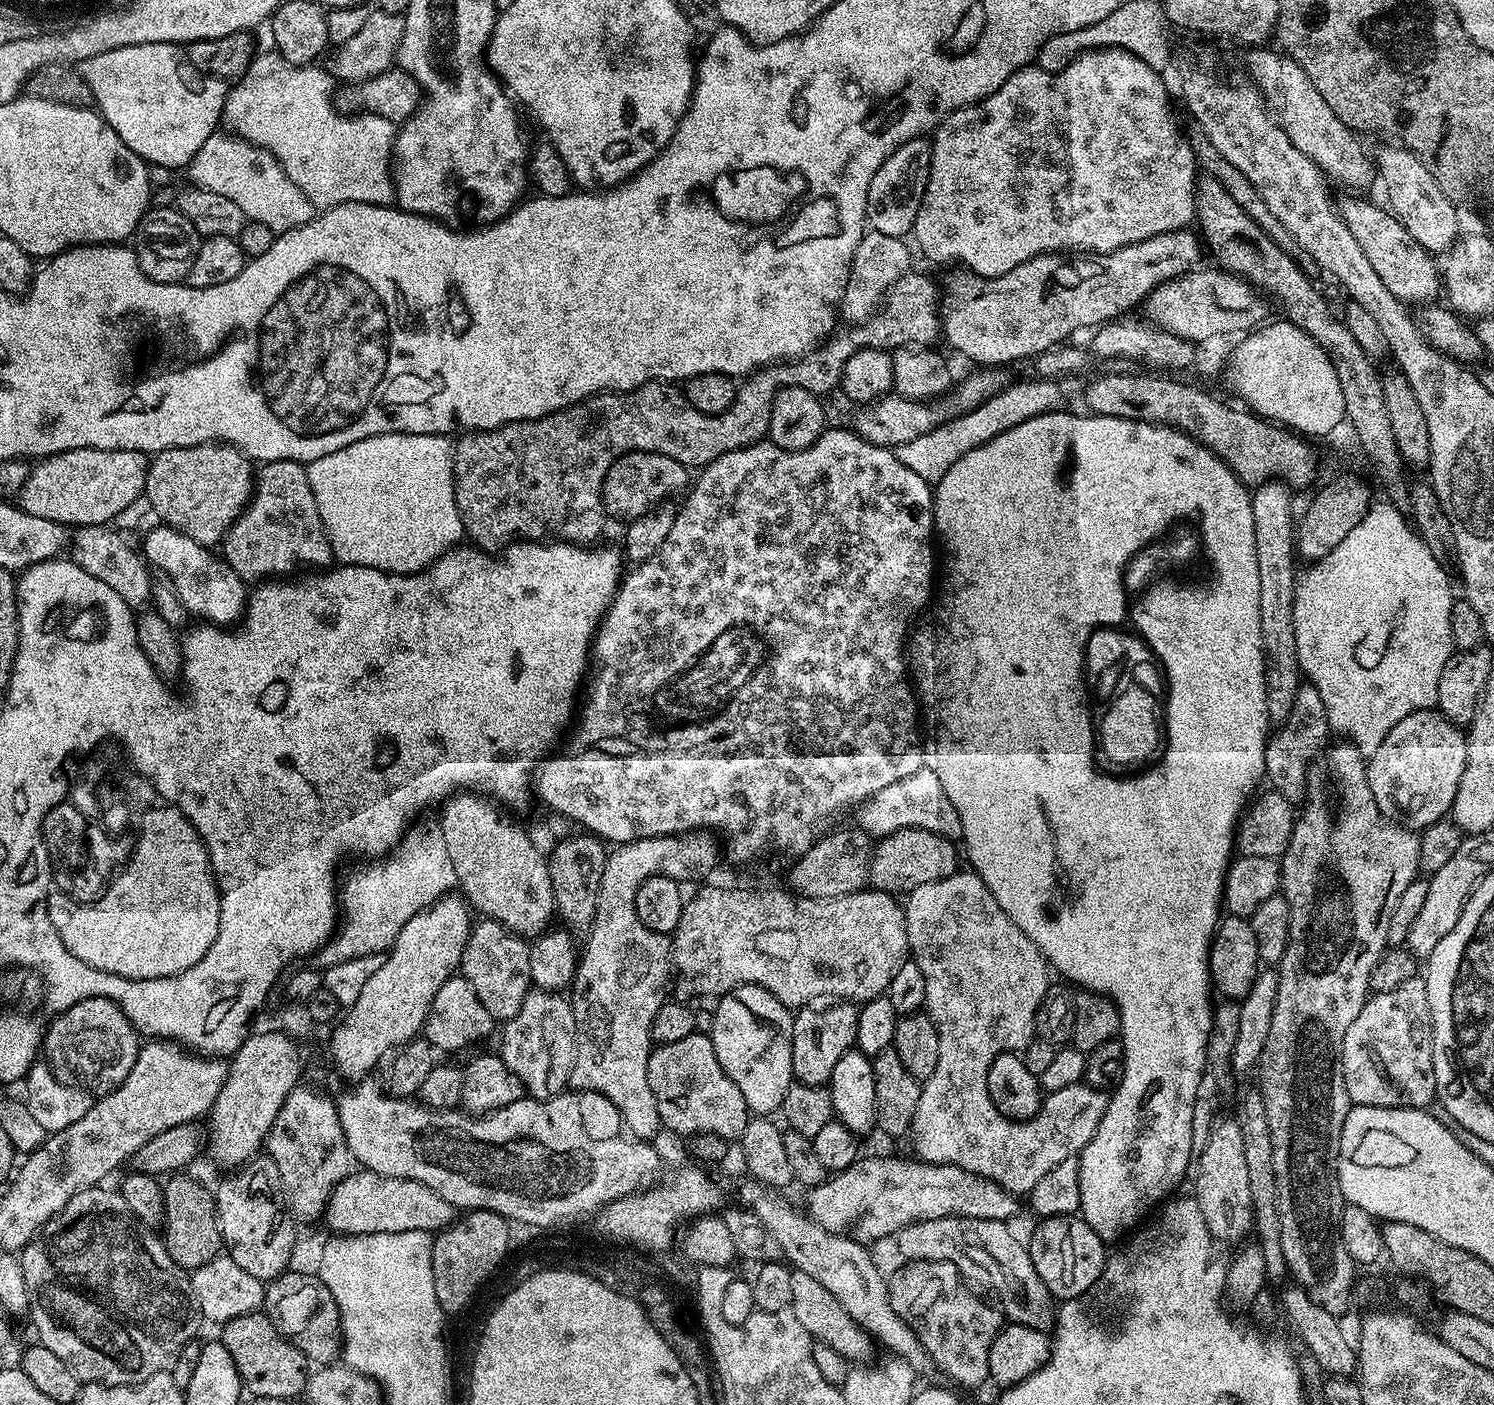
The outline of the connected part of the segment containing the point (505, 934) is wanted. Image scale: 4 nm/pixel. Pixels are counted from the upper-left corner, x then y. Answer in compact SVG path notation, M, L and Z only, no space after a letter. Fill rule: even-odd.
M481 919L473 927L468 936L466 950L462 950L462 958L458 969L459 975L474 986L474 994L478 994L478 1002L490 1010L493 1021L507 1022L522 1010L522 1002L533 987L530 978L529 941L517 932L511 932L497 920Z

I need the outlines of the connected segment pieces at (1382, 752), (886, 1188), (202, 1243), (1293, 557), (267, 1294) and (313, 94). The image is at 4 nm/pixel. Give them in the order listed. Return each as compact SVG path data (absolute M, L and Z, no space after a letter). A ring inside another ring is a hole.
M1427 708L1414 714L1406 714L1386 738L1382 738L1382 746L1371 753L1367 761L1370 794L1374 794L1374 802L1378 802L1378 810L1397 824L1405 828L1423 830L1431 824L1443 821L1452 811L1452 803L1458 794L1458 782L1462 782L1462 770L1466 770L1466 754L1468 753L1468 737L1461 725L1450 722L1439 710Z
M872 1156L869 1160L858 1158L846 1170L829 1175L822 1184L811 1189L806 1211L818 1226L830 1230L830 1234L850 1236L862 1245L872 1246L875 1240L895 1237L906 1226L914 1222L926 1222L934 1218L982 1218L983 1220L1011 1221L1011 1216L1019 1210L1017 1193L1007 1192L993 1180L970 1174L957 1164L925 1164L917 1159L895 1160L892 1156Z
M172 1174L163 1181L164 1185L164 1223L162 1239L170 1258L178 1267L194 1270L206 1266L222 1252L220 1223L216 1220L216 1201L213 1193L208 1192L192 1176Z
M1278 479L1257 484L1252 492L1254 542L1258 550L1258 614L1262 622L1262 646L1266 661L1266 710L1269 721L1276 726L1290 718L1294 694L1298 694L1302 683L1298 650L1294 642L1294 594L1298 579L1298 553L1294 516L1292 520L1292 496L1293 489Z
M289 1270L264 1289L263 1311L287 1340L298 1346L306 1359L316 1366L333 1363L341 1355L340 1315L334 1302L334 1294L326 1290L319 1275L303 1276Z
M269 50L253 55L248 73L230 90L224 103L223 123L241 140L267 148L286 170L290 182L310 198L313 209L333 208L346 202L391 205L394 200L392 169L397 125L373 112L357 111L357 116L339 116L332 105L334 80L320 66L291 64L280 53Z

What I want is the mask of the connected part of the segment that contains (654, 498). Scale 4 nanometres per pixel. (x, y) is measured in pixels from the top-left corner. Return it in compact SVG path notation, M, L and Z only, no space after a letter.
M627 452L625 456L613 462L604 479L604 511L611 519L613 516L616 520L624 520L623 522L637 520L638 517L644 516L647 512L652 511L653 508L672 498L668 496L678 495L677 497L679 497L689 487L690 476L688 480L688 475L690 475L690 469L687 464L678 462L666 454L658 454L657 452Z

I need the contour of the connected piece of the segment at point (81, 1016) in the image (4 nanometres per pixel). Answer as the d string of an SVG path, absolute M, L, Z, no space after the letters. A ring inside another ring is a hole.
M101 996L86 998L66 1011L53 1015L51 1019L52 1025L49 1028L47 1025L42 1036L42 1052L48 1055L46 1063L62 1083L85 1089L92 1094L103 1094L115 1090L126 1074L130 1074L142 1047L142 1037L117 1004Z

